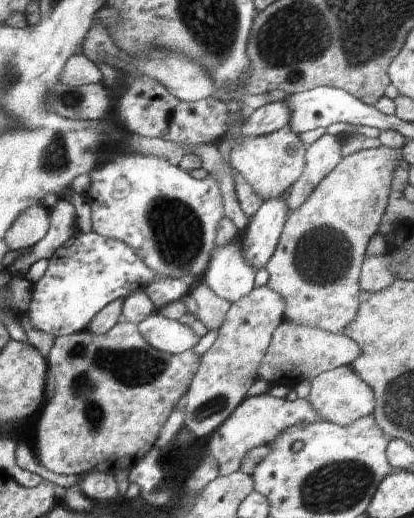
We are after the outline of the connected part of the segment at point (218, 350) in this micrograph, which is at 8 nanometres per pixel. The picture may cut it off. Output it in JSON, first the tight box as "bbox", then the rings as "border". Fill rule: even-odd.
{"bbox":[184,285,284,437],"border":[[[267,285],[254,288],[245,298],[230,304],[222,328],[218,328],[216,339],[200,358],[194,377],[188,384],[184,406],[186,410],[184,426],[196,437],[209,436],[211,432],[215,432],[237,406],[246,399],[249,388],[259,379],[258,370],[271,342],[272,334],[284,320],[283,309],[283,297]]]}

